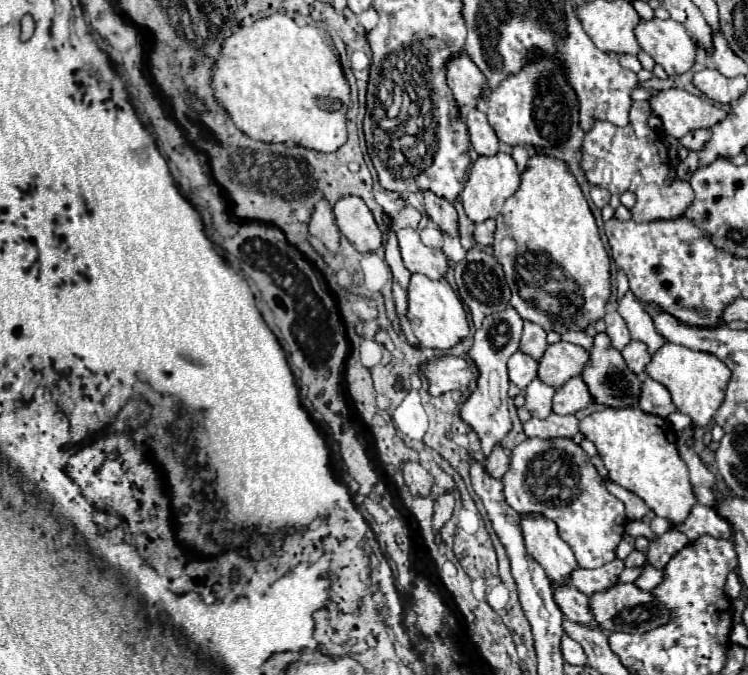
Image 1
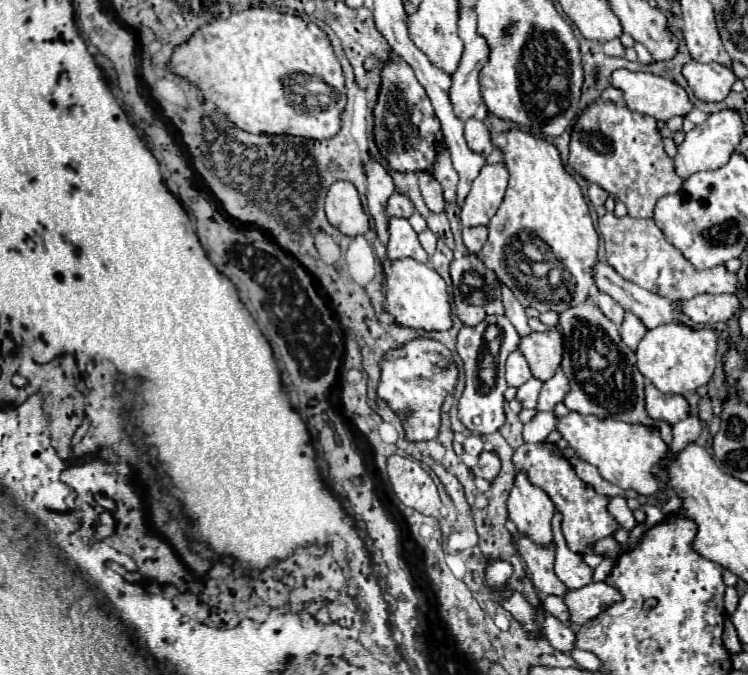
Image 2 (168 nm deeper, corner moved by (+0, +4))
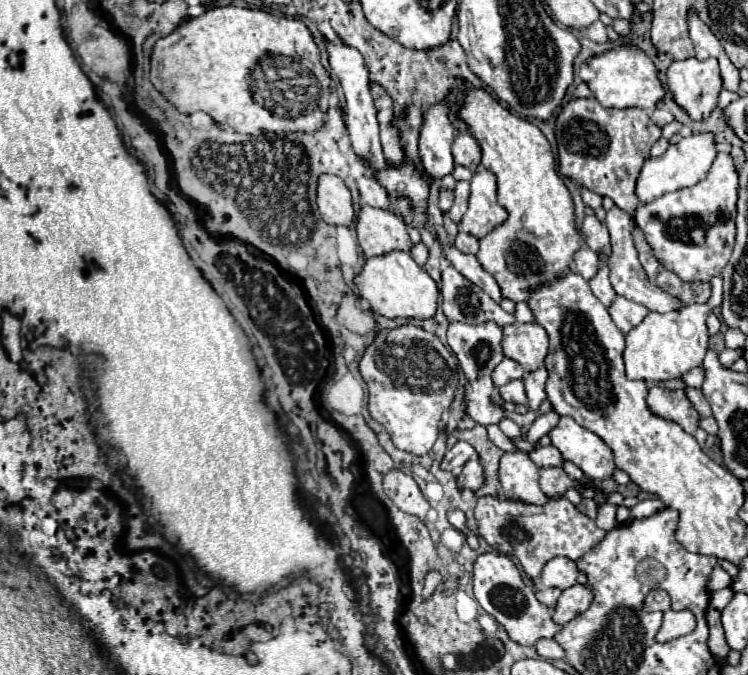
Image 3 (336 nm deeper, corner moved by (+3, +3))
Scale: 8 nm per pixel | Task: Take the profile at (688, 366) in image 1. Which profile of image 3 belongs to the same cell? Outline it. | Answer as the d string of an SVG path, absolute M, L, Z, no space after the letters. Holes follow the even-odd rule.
M716 276L712 280L712 296L708 302L684 304L680 310L672 310L666 314L648 312L646 318L624 336L626 338L626 348L624 348L626 378L658 382L658 380L680 378L690 368L700 366L708 350L706 318L712 312L712 308L720 306L720 302L722 302L722 280Z

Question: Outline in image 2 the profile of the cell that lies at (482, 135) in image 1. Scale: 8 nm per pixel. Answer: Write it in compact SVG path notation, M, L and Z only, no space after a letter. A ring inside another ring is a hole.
M467 119L465 121L465 139L467 139L467 145L479 153L481 157L487 157L491 155L493 151L493 143L491 143L491 135L489 135L489 129L487 125L481 121L481 119Z

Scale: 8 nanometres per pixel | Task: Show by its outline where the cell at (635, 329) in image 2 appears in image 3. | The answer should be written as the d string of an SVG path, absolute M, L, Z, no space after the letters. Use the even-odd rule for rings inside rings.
M616 296L612 300L612 306L608 308L614 324L622 330L622 334L628 334L630 328L638 326L642 322L642 318L648 314L646 306L640 306L624 296Z

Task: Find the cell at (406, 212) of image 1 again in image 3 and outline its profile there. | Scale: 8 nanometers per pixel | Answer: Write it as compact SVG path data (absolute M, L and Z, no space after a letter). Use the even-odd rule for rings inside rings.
M358 176L356 186L358 186L358 192L360 192L360 204L384 208L384 210L390 208L386 190L372 176Z

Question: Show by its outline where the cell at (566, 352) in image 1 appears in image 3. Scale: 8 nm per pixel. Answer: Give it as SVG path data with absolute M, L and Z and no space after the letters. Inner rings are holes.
M508 324L502 330L502 352L506 358L522 364L526 372L532 372L544 364L548 354L548 334L540 324Z

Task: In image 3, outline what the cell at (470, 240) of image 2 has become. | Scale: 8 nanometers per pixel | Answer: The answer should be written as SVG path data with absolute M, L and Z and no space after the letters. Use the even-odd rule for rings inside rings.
M458 232L456 240L454 240L454 246L464 252L464 254L476 254L478 252L478 240L466 232Z

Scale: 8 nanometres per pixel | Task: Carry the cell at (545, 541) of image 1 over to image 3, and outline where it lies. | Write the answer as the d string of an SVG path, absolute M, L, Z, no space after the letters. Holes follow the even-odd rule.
M504 452L500 458L502 496L528 504L544 504L546 494L538 486L538 470L540 468L530 460L528 452Z

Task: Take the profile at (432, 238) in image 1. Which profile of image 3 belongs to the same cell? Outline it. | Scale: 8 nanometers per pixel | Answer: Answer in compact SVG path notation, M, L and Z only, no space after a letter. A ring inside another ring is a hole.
M418 242L418 244L410 250L410 256L416 260L418 266L424 266L426 260L428 260L428 248L426 248L422 242Z

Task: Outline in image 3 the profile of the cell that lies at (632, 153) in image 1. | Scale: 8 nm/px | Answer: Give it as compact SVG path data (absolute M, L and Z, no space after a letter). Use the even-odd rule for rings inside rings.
M574 98L556 116L556 142L560 174L580 186L614 200L628 214L640 206L634 188L652 144L662 136L660 128L642 108L606 110L596 98Z

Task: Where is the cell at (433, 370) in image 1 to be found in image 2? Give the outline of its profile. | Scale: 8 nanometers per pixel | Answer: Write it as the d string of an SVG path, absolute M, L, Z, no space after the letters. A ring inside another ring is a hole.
M415 339L399 349L391 349L381 361L381 381L377 395L385 399L393 411L409 413L405 431L409 441L429 441L437 437L443 399L455 391L457 365L453 353L435 339Z

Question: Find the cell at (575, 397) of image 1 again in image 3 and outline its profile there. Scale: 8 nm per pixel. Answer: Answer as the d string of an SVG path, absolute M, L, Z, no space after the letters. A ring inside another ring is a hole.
M536 368L534 372L524 374L522 382L526 388L526 396L528 396L528 404L532 410L538 410L538 406L546 400L546 378L548 378L548 370Z

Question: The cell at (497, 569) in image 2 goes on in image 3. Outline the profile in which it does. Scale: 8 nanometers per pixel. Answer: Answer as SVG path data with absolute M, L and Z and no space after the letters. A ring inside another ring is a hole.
M492 552L478 556L474 564L474 598L484 608L484 612L496 618L496 622L504 626L508 636L522 646L532 646L540 638L554 638L554 634L562 628L552 620L552 608L536 600L534 590L524 584L520 570L512 562L512 558L504 554Z

